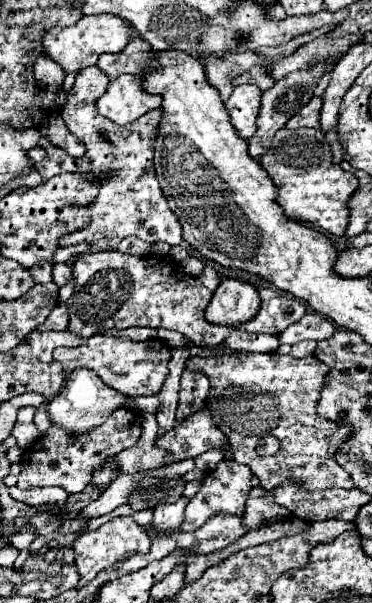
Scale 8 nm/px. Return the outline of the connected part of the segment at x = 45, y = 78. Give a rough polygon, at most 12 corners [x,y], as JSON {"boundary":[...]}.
{"boundary":[[41,55],[35,61],[35,79],[49,91],[63,85],[65,71]]}

